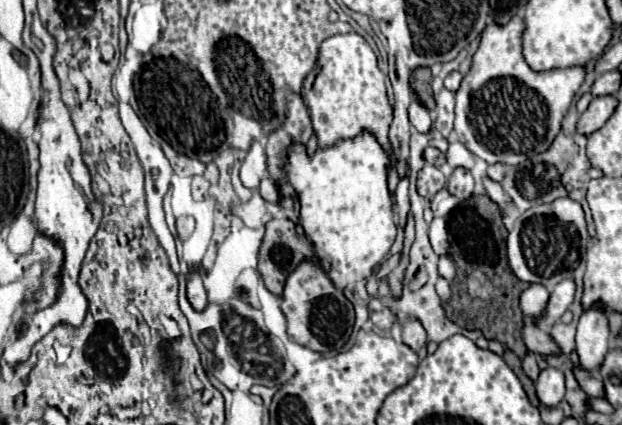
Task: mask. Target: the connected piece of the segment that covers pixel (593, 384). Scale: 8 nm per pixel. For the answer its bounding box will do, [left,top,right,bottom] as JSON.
[574,368,605,398]

